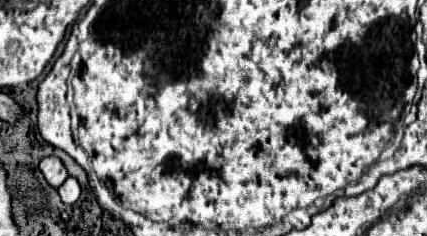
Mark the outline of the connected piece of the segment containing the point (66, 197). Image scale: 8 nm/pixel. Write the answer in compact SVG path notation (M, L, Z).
M68 178L60 188L58 188L58 192L60 192L60 198L62 198L62 202L66 202L66 204L74 204L78 198L80 198L80 184L78 184L78 180L76 178Z

